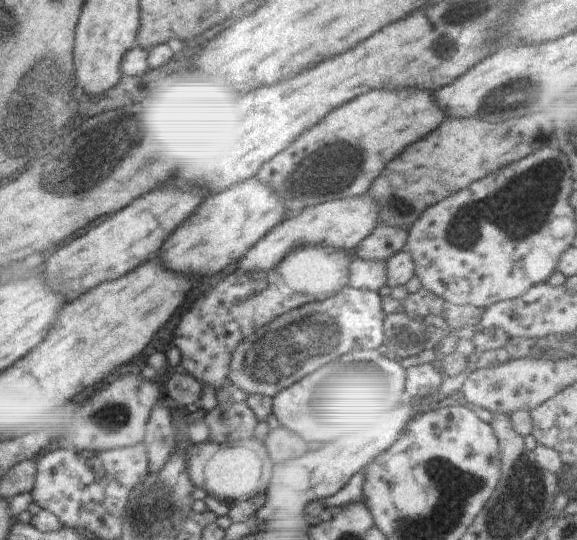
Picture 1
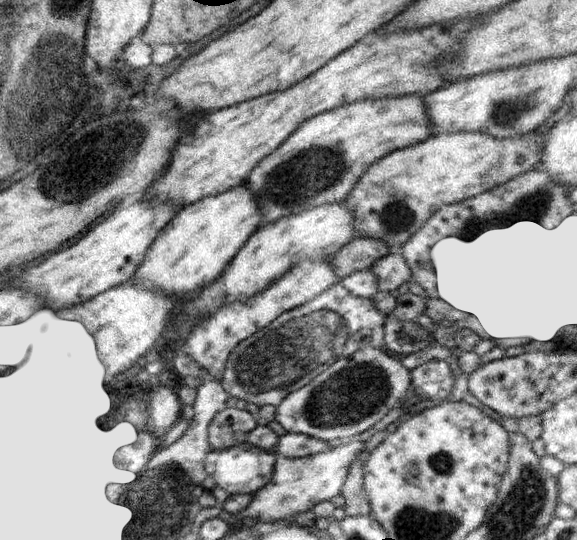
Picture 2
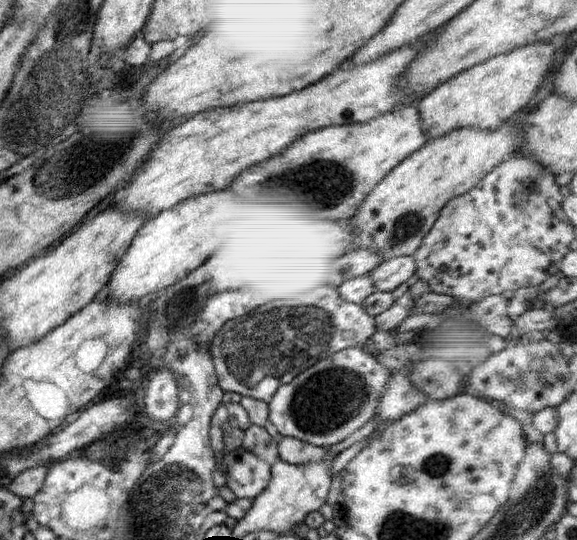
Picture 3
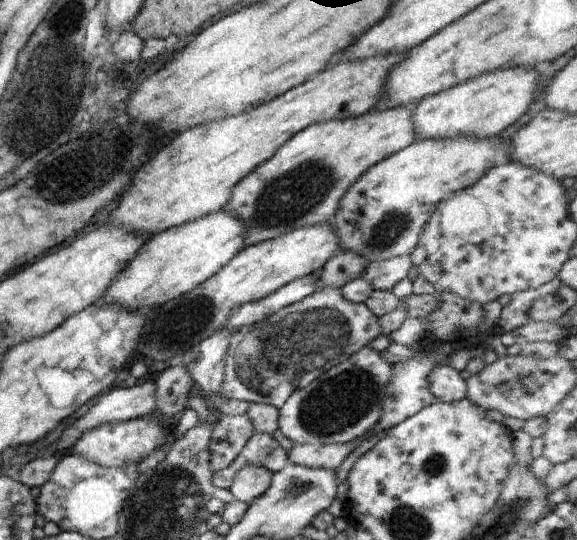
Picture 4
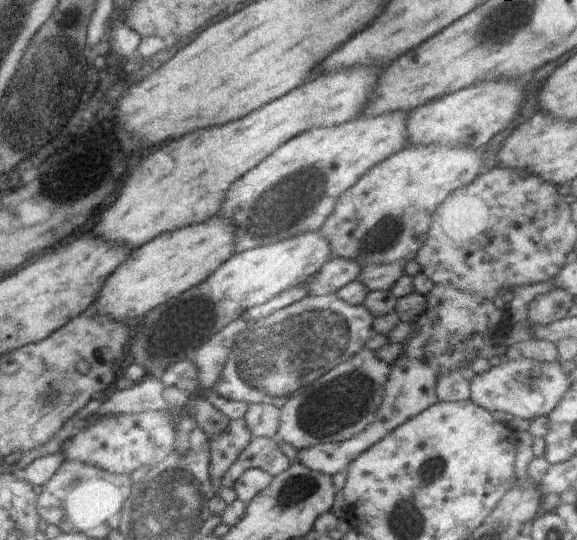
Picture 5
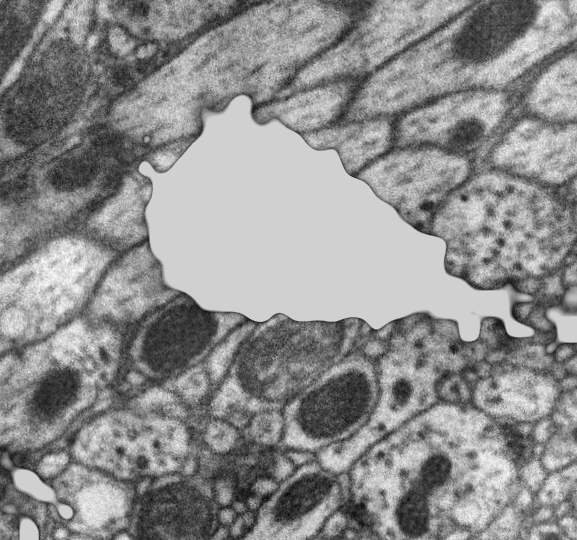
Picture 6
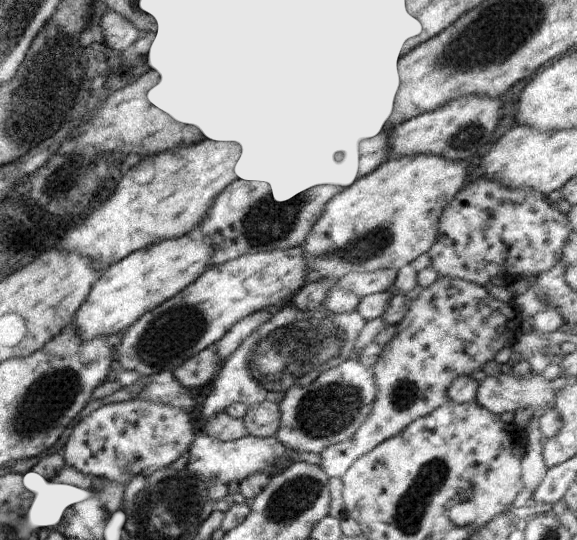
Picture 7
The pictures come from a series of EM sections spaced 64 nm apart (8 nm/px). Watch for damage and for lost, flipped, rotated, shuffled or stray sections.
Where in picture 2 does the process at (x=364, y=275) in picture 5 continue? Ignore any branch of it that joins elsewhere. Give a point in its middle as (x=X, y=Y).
(x=391, y=273)

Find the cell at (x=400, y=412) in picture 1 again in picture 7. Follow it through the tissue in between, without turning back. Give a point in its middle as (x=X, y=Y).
(x=283, y=514)

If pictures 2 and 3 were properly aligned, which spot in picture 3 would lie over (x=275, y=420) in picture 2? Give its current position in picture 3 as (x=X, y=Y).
(x=266, y=417)

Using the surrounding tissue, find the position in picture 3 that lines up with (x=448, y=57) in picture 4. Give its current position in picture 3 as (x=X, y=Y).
(x=445, y=56)

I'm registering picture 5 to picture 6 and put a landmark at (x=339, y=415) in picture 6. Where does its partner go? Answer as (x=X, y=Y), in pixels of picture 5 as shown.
(x=337, y=418)

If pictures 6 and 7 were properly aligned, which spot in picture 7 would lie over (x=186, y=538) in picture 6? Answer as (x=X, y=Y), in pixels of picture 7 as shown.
(x=180, y=527)

